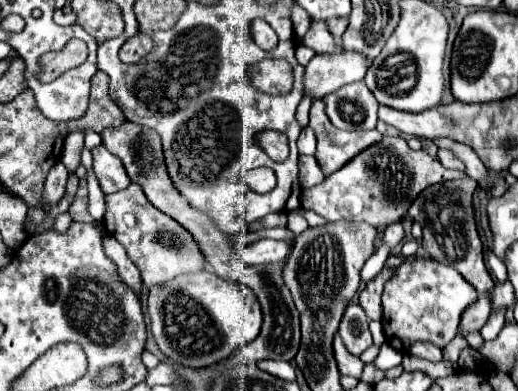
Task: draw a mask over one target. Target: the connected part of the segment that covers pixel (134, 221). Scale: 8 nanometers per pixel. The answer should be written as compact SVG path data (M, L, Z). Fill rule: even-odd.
M129 184L123 192L115 192L105 196L107 210L103 216L105 230L109 236L119 240L131 262L139 268L141 280L147 288L165 284L173 280L175 276L199 272L205 268L205 256L201 254L199 244L195 244L195 238L191 232L187 232L177 220L171 216L165 216L161 210L157 210L143 194L139 184ZM165 234L171 234L171 242L165 240Z

